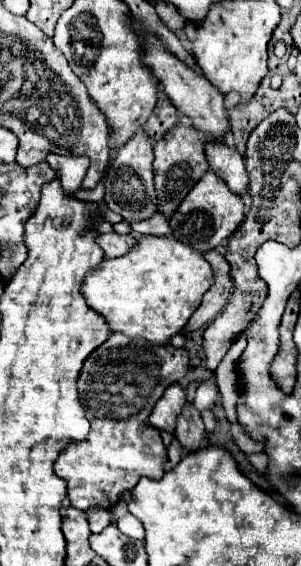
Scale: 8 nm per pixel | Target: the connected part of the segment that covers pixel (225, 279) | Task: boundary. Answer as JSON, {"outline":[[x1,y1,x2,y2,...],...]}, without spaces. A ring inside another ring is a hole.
{"outline":[[207,250,205,254,205,260,211,264,213,268,213,286,205,292,203,296,203,302,201,306,193,312,193,316,189,318,187,322,187,330,193,332,193,330,199,330,203,328,205,324,209,324,227,304,229,300,229,294,233,290,233,282,229,278,229,266,227,266,227,260,223,254,219,254,217,250]]}

